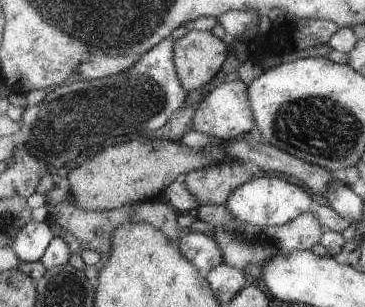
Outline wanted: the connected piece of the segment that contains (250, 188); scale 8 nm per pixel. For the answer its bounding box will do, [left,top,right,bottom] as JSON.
[225,177,315,226]

